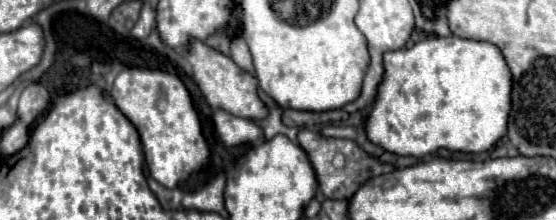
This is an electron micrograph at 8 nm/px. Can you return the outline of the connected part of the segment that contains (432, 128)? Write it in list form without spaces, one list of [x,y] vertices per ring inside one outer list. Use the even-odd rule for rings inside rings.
[[[458,36],[424,38],[412,48],[386,52],[382,64],[384,76],[376,88],[376,100],[364,122],[366,138],[372,144],[398,156],[424,158],[434,154],[438,148],[448,148],[452,152],[484,152],[506,134],[512,76],[504,56],[494,44],[464,40]]]

